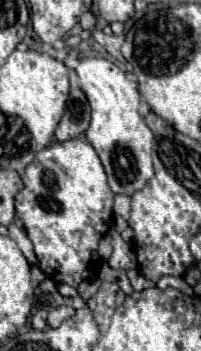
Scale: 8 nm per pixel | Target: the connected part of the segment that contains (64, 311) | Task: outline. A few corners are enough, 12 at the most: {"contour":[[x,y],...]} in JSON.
{"contour":[[59,306],[49,312],[47,324],[57,328],[75,310]]}

